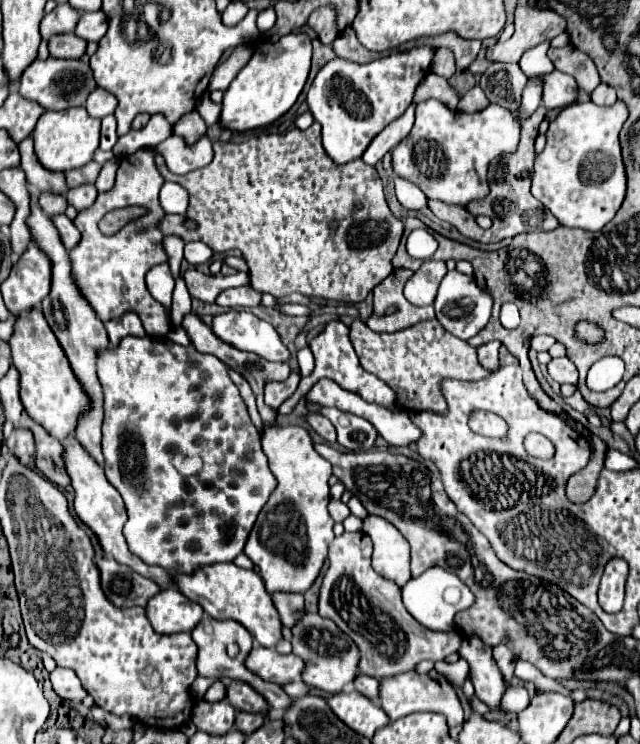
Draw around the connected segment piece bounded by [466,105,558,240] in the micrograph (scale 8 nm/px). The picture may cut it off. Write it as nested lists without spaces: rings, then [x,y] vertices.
[[[541,105],[534,114],[530,114],[528,118],[524,118],[520,122],[520,142],[518,142],[516,152],[504,154],[502,158],[494,158],[494,162],[490,162],[490,168],[488,168],[490,194],[486,198],[474,200],[474,202],[470,202],[470,206],[466,206],[468,212],[472,212],[476,216],[486,214],[494,220],[492,234],[496,234],[498,240],[512,238],[516,234],[532,232],[532,230],[554,230],[558,226],[558,220],[550,214],[550,210],[546,210],[530,192],[535,159],[534,140],[538,136],[538,126],[544,120],[546,113],[546,108]]]

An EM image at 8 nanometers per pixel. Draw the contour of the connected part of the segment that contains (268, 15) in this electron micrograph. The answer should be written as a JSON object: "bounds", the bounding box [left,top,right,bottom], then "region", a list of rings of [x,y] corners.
{"bounds":[258,8,276,32],"region":[[[268,8],[268,10],[262,10],[260,14],[258,14],[258,28],[262,30],[262,32],[268,32],[274,24],[276,24],[276,12],[272,10],[272,8]]]}

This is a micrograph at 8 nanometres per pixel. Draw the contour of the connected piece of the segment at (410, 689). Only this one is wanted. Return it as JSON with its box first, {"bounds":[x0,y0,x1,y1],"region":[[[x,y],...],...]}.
{"bounds":[378,670,464,726],"region":[[[432,670],[428,674],[406,672],[406,674],[398,674],[398,676],[382,680],[378,700],[390,720],[398,720],[398,718],[402,718],[406,714],[414,714],[414,712],[438,712],[448,718],[450,726],[464,722],[464,708],[460,704],[456,690],[436,670]]]}

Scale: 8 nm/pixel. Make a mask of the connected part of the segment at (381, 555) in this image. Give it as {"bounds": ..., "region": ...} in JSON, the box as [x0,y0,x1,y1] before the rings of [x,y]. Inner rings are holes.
{"bounds":[362,516,410,586],"region":[[[366,516],[362,528],[374,542],[372,568],[396,586],[404,586],[410,576],[410,546],[406,538],[380,516]]]}

